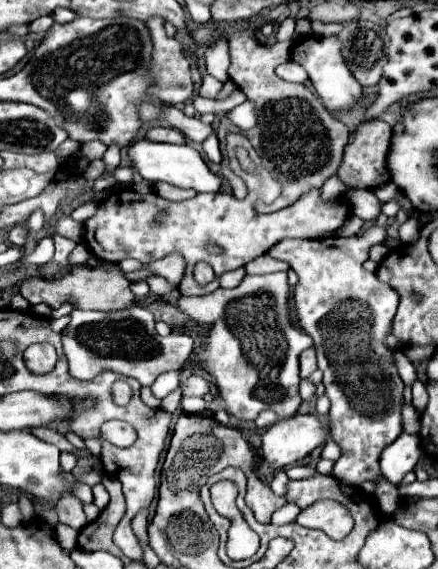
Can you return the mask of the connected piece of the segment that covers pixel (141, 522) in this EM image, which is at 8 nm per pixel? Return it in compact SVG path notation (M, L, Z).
M141 511L133 519L133 531L135 531L135 535L139 541L149 543L149 537L147 537L147 511Z

